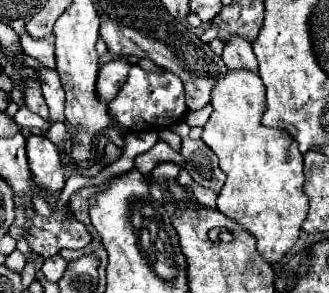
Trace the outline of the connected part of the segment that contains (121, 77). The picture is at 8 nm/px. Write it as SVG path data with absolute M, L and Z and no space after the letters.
M117 58L101 66L99 78L97 78L97 100L103 104L109 104L125 84L129 74L129 62L125 58Z

